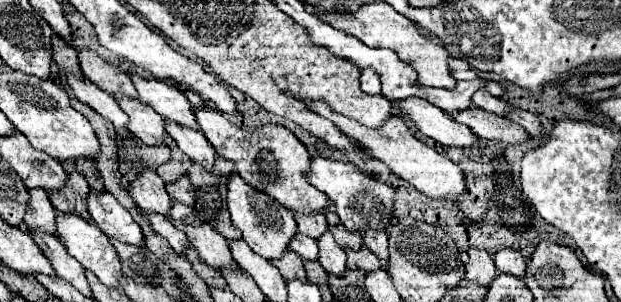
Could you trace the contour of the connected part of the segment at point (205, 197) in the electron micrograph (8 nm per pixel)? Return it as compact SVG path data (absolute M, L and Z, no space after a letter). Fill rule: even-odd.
M201 187L197 189L195 209L201 213L201 217L219 231L225 239L239 239L239 231L231 225L229 209L227 209L227 187Z

